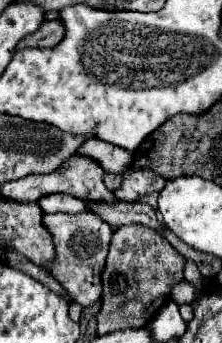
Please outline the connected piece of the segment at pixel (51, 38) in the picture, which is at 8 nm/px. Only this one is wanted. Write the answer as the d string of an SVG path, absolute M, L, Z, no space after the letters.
M53 20L53 22L43 22L33 34L25 36L17 48L25 50L25 48L53 48L57 42L63 40L63 26L59 20Z

